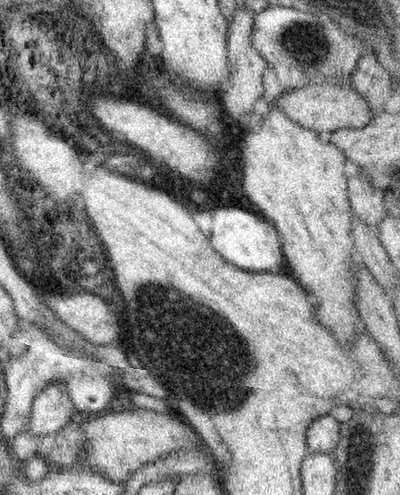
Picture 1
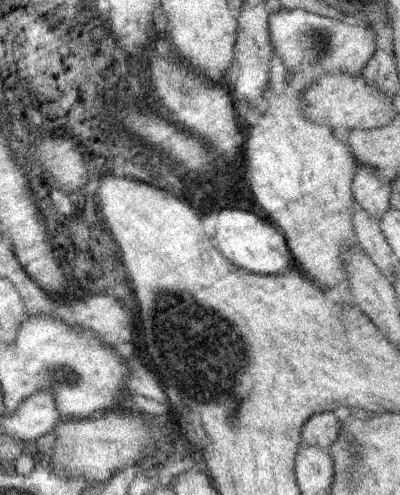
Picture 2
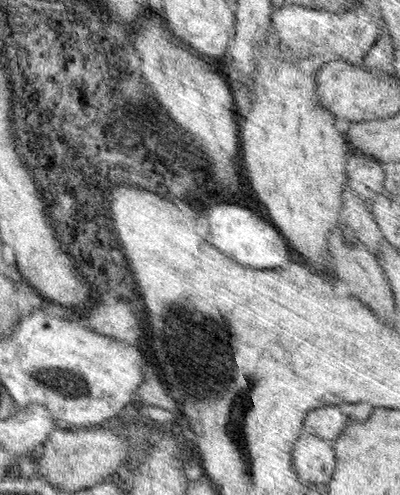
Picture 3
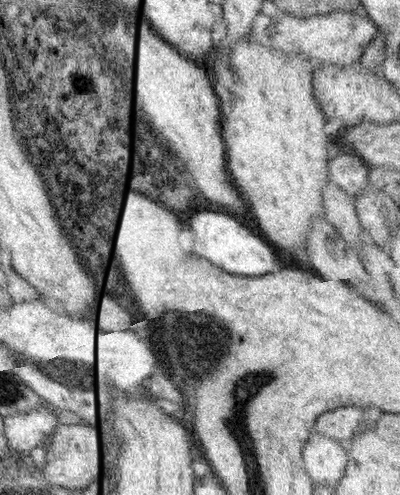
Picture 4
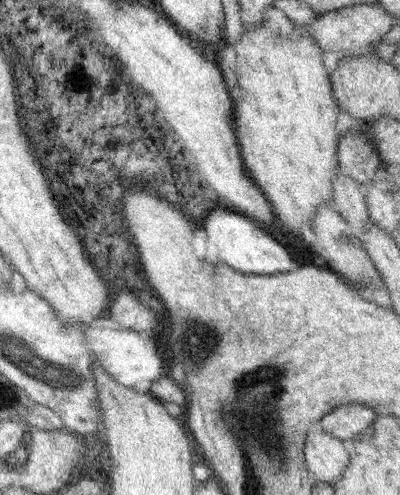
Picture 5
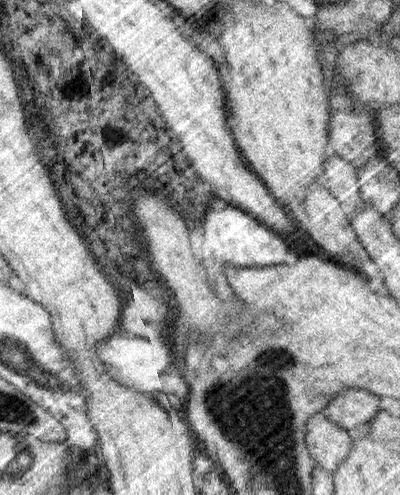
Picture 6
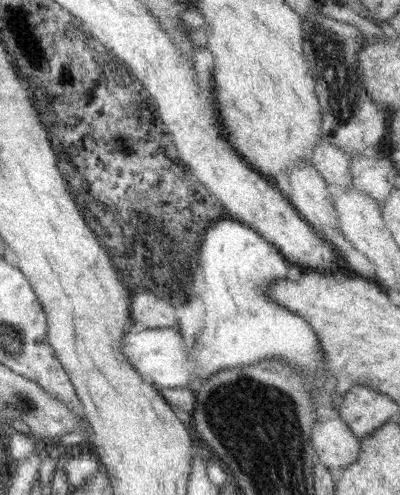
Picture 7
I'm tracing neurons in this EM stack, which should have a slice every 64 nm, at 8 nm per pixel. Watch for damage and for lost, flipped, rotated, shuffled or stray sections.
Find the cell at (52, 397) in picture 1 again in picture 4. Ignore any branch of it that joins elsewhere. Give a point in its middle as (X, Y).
(24, 432)

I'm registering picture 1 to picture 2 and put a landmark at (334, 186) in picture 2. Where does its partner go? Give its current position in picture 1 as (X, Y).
(325, 185)

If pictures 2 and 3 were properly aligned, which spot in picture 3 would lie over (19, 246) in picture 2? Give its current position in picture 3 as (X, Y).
(22, 252)

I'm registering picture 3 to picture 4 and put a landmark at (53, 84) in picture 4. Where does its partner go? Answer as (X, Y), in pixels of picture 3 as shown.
(57, 88)

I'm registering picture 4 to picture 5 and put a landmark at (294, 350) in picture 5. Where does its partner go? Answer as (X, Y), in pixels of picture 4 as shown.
(297, 348)

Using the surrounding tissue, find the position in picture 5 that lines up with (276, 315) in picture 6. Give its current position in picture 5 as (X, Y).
(278, 324)

